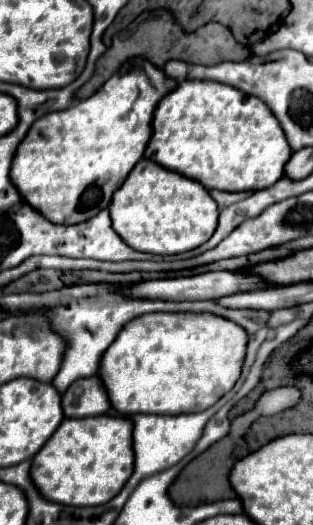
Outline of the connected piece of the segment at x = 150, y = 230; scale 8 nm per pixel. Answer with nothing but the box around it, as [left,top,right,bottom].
[109,159,217,255]

